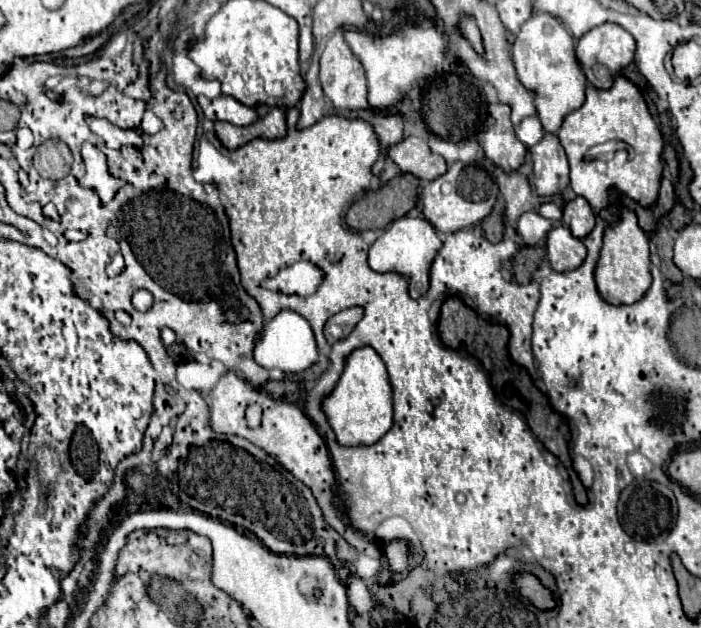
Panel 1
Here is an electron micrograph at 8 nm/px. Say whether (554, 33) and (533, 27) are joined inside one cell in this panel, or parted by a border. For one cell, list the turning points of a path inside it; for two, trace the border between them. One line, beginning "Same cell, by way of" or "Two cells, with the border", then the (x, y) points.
Same cell, by way of (549, 39)

